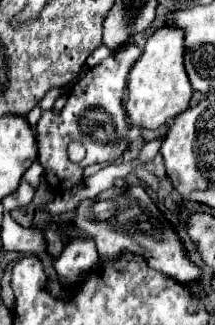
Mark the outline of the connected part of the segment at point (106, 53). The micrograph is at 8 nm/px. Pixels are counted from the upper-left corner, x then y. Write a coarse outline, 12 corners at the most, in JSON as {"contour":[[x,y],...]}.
{"contour":[[101,46],[87,58],[87,66],[101,64],[113,50]]}

